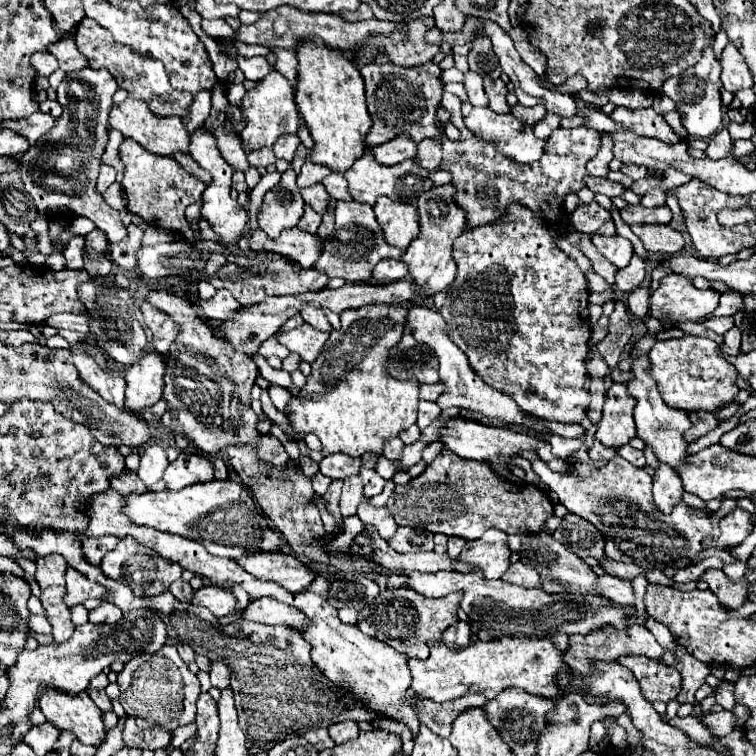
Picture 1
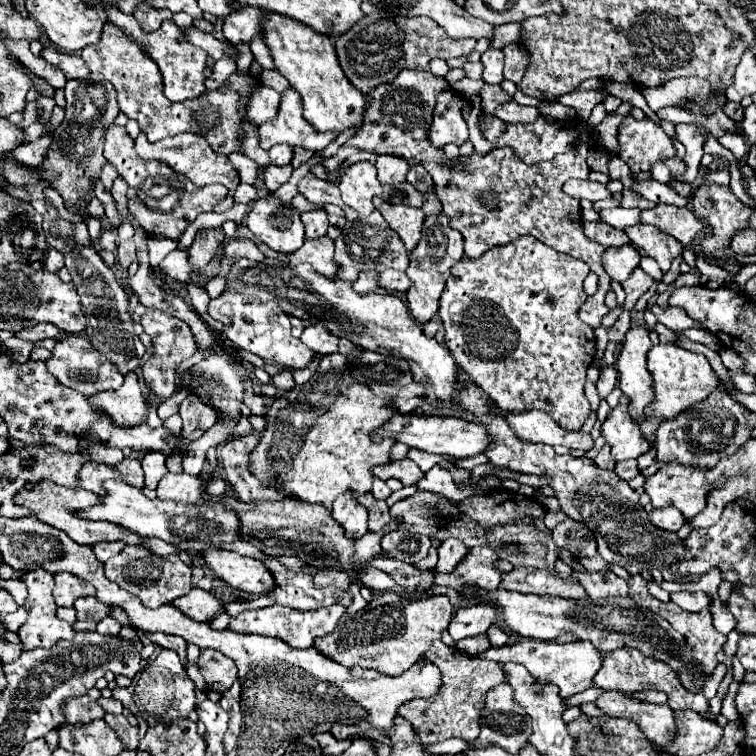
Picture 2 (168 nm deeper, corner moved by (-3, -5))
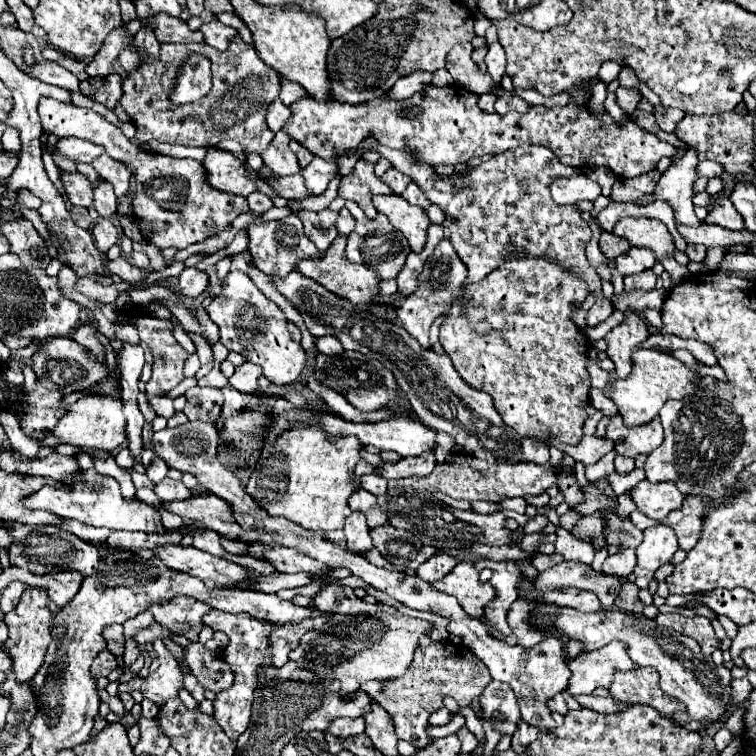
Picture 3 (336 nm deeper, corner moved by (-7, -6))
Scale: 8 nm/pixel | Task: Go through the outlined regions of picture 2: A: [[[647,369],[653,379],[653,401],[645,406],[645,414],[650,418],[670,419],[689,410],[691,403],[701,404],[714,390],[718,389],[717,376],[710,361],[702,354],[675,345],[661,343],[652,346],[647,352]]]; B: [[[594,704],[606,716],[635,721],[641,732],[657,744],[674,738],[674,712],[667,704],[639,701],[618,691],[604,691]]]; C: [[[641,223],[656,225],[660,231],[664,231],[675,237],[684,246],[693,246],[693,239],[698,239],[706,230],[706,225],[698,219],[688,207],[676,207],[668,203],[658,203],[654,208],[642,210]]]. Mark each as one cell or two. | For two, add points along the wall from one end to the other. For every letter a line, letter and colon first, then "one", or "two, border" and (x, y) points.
A: one
B: one
C: one

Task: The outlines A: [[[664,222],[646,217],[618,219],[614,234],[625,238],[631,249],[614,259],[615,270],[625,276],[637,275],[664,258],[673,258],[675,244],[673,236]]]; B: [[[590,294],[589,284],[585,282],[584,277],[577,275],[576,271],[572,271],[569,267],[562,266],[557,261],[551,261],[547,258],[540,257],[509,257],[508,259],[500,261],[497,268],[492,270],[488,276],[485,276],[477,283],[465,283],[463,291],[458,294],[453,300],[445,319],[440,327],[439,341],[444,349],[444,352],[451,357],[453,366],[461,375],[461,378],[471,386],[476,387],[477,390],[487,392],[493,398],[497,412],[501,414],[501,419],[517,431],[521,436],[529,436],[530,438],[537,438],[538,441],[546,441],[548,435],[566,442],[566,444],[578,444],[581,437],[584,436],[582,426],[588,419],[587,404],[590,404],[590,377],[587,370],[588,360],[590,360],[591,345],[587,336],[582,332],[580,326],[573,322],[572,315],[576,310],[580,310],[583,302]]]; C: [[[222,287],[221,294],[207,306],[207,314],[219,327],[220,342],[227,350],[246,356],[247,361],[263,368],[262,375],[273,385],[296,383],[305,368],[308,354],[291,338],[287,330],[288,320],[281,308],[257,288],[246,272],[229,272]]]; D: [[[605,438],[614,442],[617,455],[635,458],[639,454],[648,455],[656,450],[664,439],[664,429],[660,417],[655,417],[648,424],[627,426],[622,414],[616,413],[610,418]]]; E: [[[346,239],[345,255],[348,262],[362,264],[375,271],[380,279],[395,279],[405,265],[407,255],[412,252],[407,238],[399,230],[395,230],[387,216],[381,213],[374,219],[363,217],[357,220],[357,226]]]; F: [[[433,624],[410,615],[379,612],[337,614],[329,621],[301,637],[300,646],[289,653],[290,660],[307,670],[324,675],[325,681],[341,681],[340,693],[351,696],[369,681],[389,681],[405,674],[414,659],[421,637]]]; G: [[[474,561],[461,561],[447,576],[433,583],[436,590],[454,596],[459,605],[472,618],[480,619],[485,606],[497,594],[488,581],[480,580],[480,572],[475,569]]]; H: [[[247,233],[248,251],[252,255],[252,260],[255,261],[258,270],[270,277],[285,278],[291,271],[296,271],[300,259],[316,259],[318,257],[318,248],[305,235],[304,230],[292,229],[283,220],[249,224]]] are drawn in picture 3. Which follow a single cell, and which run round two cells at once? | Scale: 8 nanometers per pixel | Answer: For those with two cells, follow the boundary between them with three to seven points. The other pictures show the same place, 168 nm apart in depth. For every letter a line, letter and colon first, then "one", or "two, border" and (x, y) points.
A: two, border (632, 247), (648, 248), (657, 261)
B: one
C: one
D: one
E: one
F: one
G: one
H: one

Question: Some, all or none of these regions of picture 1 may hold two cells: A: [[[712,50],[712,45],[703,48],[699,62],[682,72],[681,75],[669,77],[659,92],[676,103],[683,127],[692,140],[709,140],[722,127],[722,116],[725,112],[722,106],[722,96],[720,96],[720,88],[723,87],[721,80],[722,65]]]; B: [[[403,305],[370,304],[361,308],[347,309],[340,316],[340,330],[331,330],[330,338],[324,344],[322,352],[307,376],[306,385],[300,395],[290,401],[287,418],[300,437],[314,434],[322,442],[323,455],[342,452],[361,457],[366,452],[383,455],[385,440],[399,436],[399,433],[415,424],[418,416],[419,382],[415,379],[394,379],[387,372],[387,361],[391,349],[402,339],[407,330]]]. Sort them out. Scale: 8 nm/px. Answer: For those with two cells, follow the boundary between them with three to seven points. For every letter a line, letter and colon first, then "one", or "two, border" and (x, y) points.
A: one
B: one

